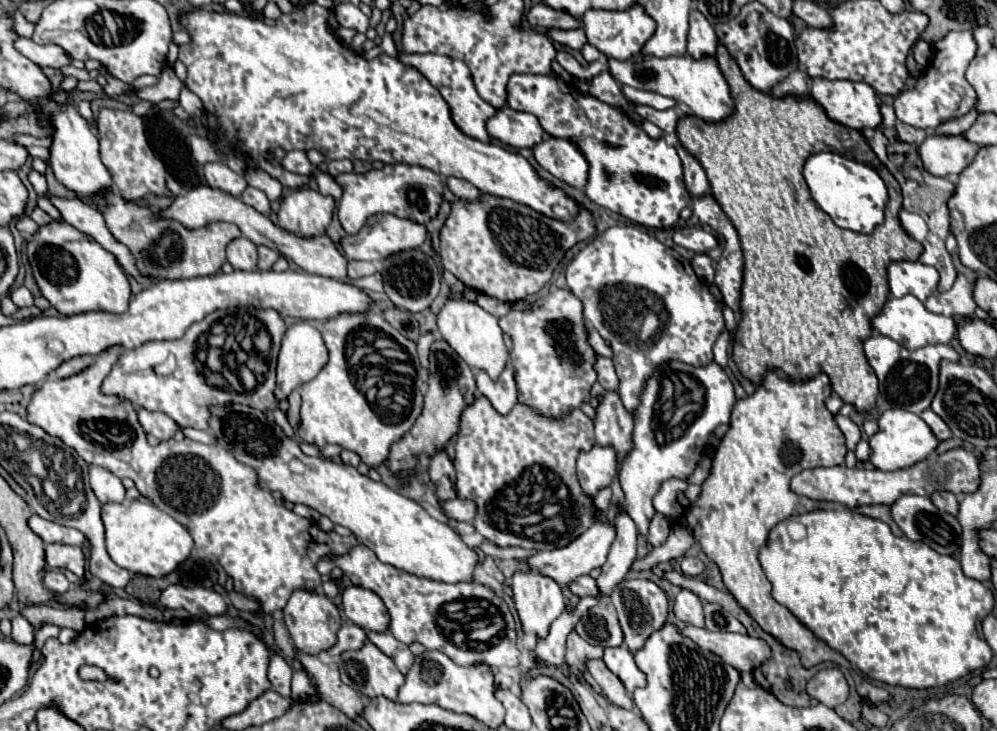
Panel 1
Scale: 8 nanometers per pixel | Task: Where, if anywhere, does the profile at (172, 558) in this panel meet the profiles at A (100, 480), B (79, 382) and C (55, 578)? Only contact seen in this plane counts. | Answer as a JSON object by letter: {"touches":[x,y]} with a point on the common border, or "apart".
{"A":{"touches":[113,501]},"B":{"touches":[175,521]},"C":"apart"}

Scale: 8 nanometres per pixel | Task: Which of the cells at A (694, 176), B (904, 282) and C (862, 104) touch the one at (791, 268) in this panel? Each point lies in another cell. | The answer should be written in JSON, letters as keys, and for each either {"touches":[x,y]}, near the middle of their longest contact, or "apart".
{"A":{"touches":[699,163]},"B":{"touches":[889,264]},"C":{"touches":[830,117]}}

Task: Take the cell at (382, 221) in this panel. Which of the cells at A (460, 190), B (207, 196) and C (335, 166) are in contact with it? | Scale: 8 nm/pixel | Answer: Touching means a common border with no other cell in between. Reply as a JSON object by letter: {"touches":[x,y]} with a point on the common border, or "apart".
{"A":"apart","B":{"touches":[342,251]},"C":"apart"}

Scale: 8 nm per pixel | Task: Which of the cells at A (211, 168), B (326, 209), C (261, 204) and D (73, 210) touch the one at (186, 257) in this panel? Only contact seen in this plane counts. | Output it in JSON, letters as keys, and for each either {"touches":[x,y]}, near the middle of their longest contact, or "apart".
{"A":"apart","B":"apart","C":"apart","D":{"touches":[125,245]}}

